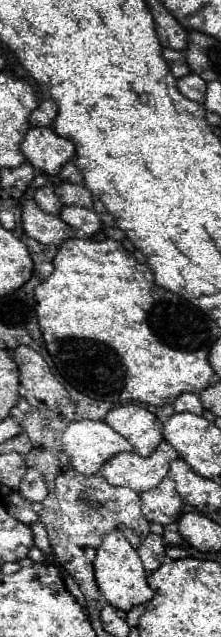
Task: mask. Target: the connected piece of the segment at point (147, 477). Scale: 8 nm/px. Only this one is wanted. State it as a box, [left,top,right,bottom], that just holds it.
[100,441,178,493]

